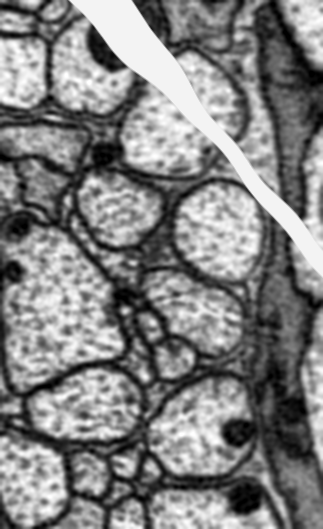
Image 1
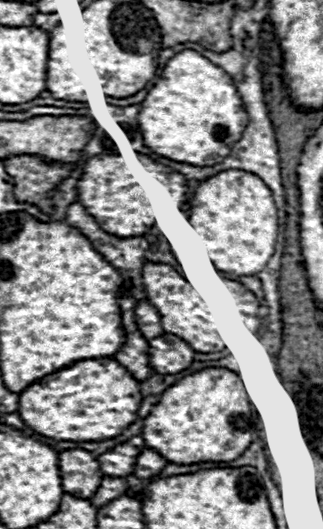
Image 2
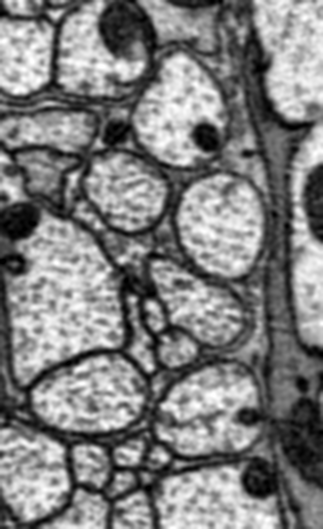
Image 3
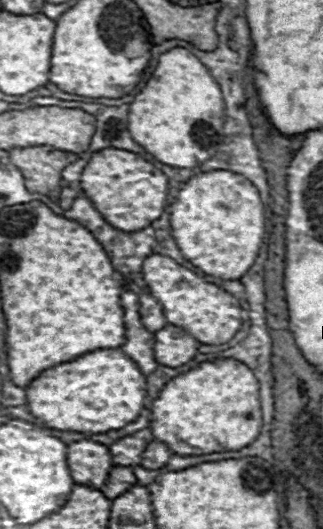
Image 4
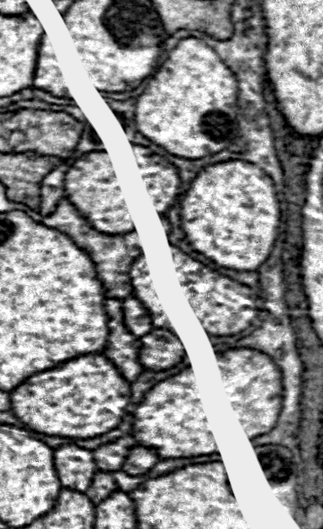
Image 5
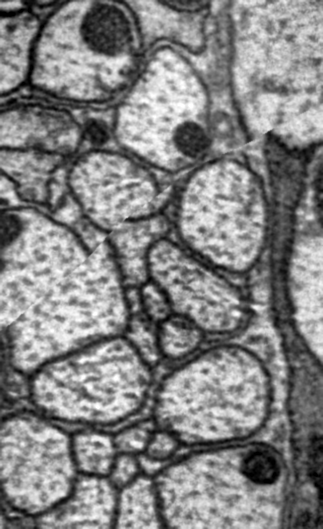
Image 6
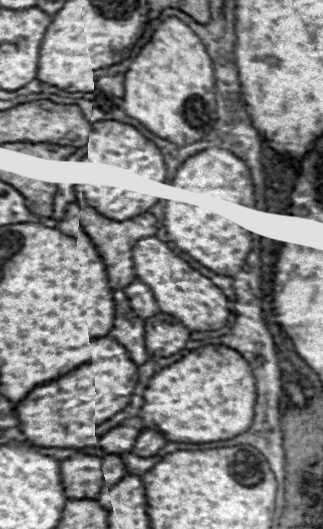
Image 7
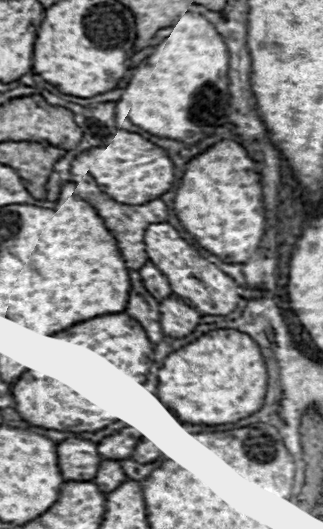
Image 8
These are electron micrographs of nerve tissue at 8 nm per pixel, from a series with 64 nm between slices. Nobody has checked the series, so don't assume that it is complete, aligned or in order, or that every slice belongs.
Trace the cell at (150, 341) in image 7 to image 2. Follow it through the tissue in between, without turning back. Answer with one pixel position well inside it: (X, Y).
(170, 355)

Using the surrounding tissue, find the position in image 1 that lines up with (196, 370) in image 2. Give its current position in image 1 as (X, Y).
(196, 374)

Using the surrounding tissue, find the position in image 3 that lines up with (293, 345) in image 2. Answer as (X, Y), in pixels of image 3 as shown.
(276, 352)

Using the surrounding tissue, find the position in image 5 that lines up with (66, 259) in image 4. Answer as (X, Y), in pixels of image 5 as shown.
(47, 269)

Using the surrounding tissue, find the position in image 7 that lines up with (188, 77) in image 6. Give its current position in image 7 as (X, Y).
(197, 52)

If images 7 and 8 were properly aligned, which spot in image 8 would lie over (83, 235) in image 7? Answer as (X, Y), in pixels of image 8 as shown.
(97, 218)

